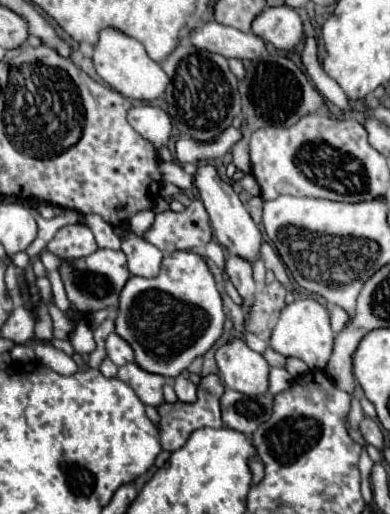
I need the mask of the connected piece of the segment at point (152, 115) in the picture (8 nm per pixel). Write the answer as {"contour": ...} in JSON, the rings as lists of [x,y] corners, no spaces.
{"contour":[[[146,103],[134,105],[130,109],[128,123],[134,127],[134,131],[138,135],[142,135],[146,141],[150,141],[156,149],[164,147],[170,139],[170,133],[172,133],[168,113],[162,111],[160,107],[146,105]]]}

